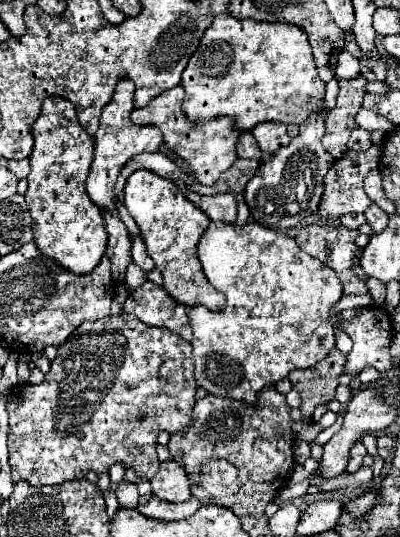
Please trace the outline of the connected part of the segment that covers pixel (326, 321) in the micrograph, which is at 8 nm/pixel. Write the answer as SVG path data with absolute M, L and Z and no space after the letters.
M212 222L198 242L198 258L208 282L226 296L226 306L218 312L204 306L192 306L188 314L194 330L190 342L194 378L208 394L256 404L258 392L264 386L284 380L294 368L312 368L334 348L330 308L340 300L342 284L332 268L308 256L302 248L298 248L292 236L278 234L276 230L260 224L234 226L226 222Z

